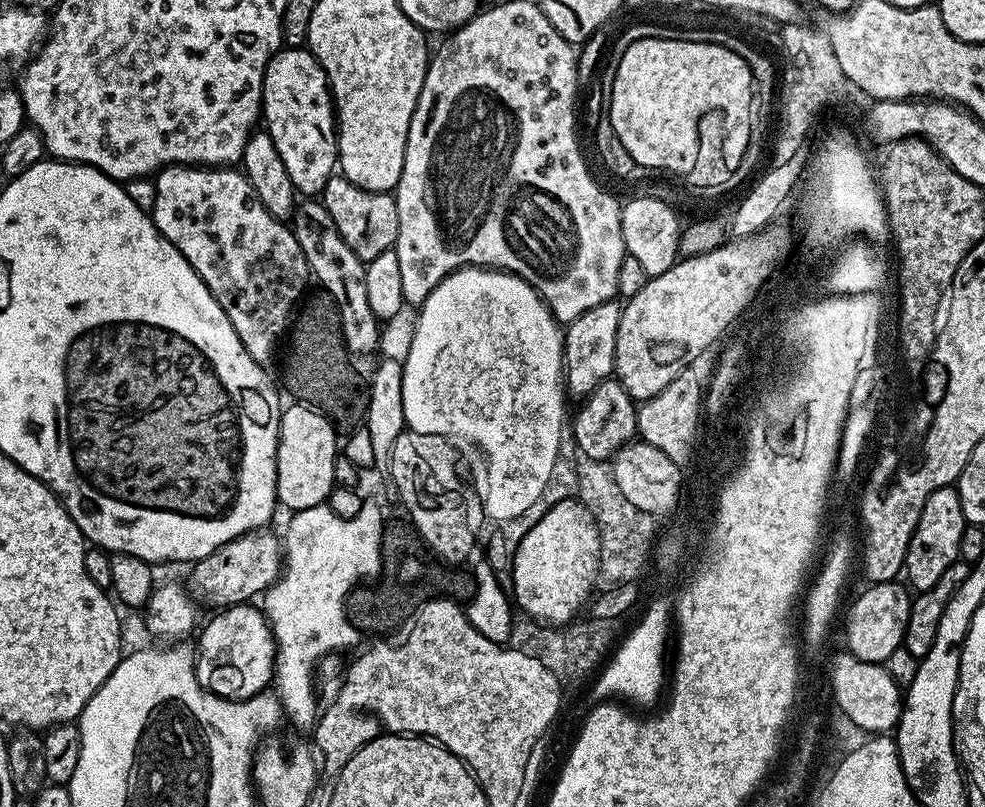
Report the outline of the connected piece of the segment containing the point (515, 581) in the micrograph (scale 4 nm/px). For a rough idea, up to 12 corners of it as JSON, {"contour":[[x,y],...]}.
{"contour":[[560,501],[519,541],[510,592],[567,625],[598,584],[600,531]]}

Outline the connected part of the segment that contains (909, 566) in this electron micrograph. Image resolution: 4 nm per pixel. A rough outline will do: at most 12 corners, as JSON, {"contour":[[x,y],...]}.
{"contour":[[955,487],[926,498],[902,569],[930,590],[960,559],[965,527]]}

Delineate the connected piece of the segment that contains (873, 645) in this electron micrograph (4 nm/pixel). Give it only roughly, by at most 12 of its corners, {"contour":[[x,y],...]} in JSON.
{"contour":[[898,580],[855,600],[846,646],[884,664],[903,645],[912,609]]}

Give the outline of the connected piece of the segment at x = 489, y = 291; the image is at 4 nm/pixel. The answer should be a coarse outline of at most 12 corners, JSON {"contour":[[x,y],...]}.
{"contour":[[451,272],[403,362],[411,431],[487,449],[492,522],[543,498],[564,338],[521,276]]}

